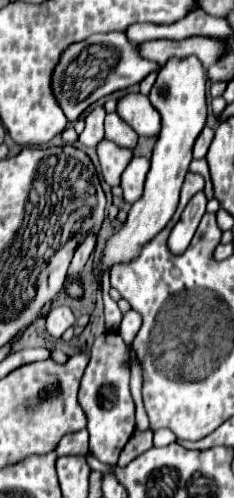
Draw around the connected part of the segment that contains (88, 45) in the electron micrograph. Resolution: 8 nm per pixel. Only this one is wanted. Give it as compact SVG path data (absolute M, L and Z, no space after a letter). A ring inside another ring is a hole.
M122 32L94 34L82 42L70 44L62 52L60 62L52 72L52 92L68 122L76 122L92 102L142 82L142 78L154 70L158 70L158 66L154 66L154 62L138 58L136 44L130 44Z

